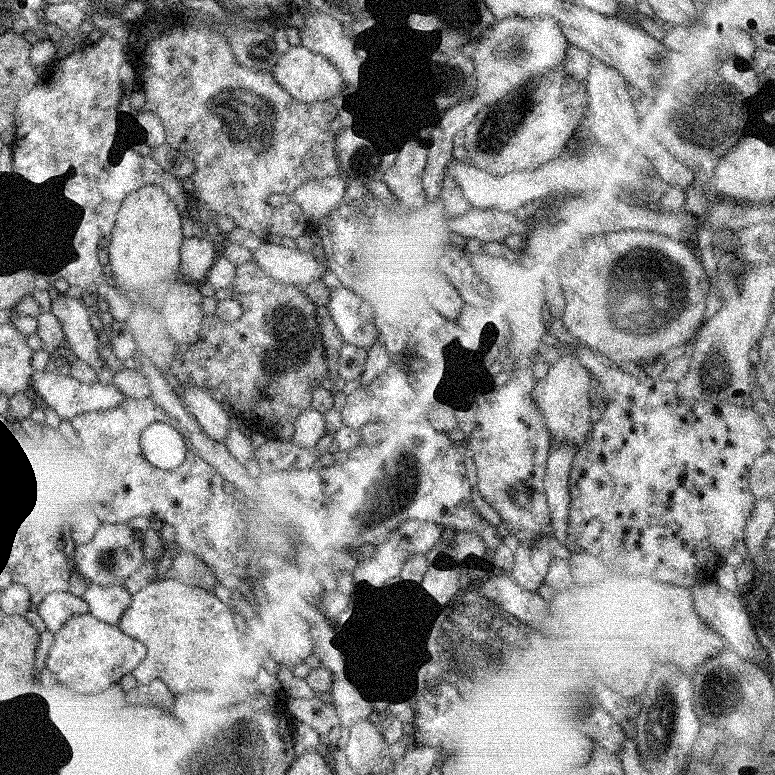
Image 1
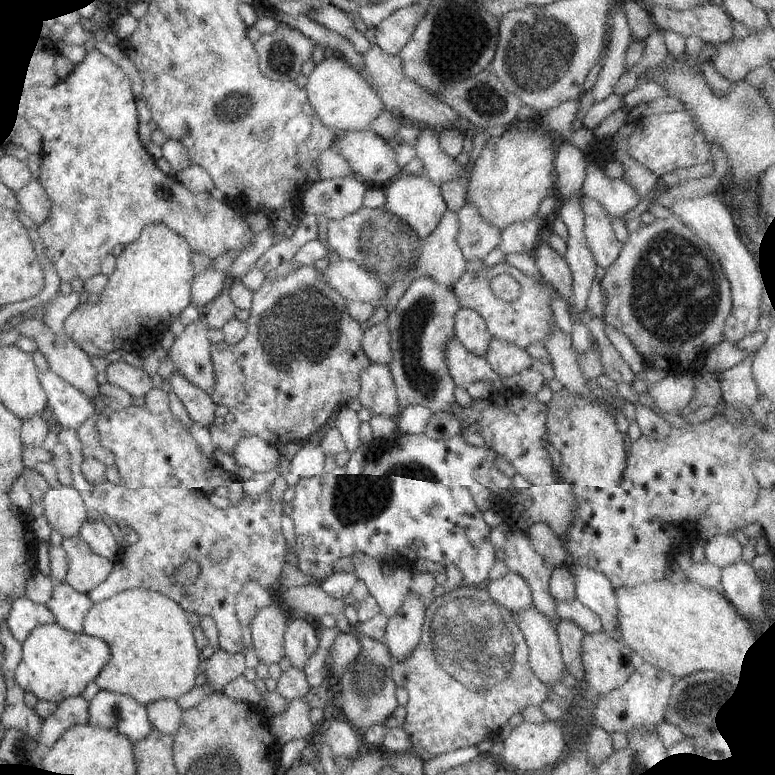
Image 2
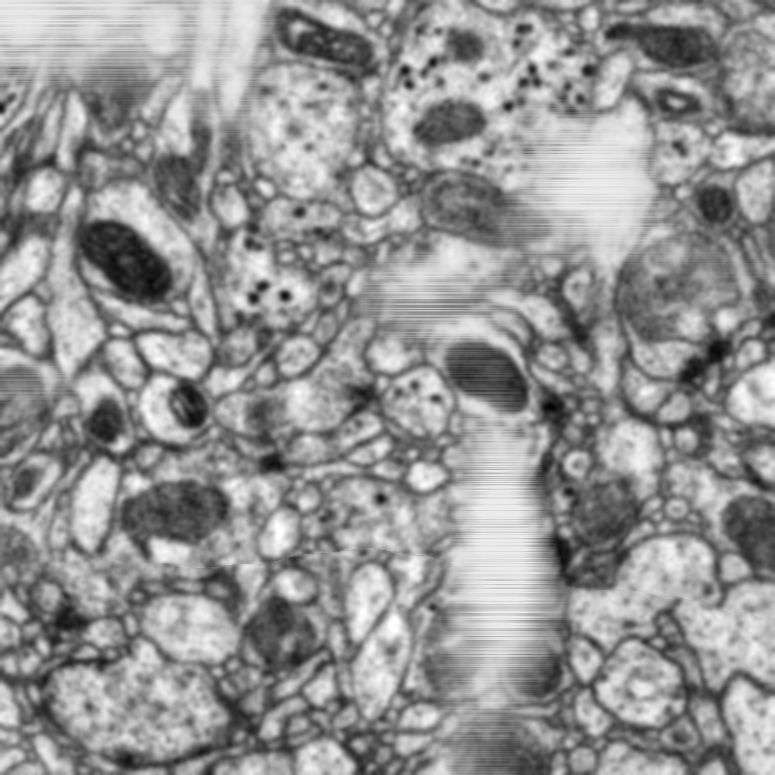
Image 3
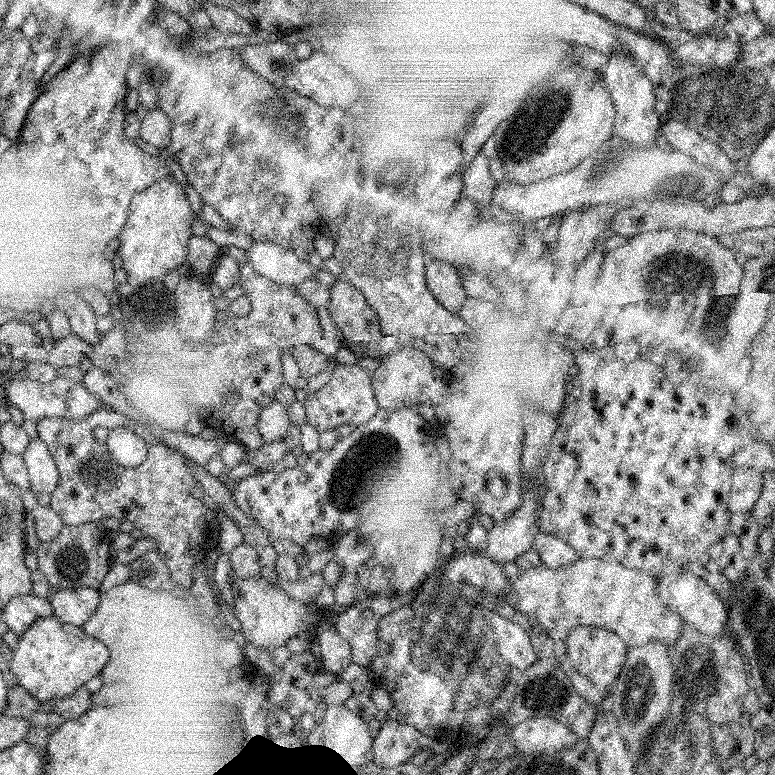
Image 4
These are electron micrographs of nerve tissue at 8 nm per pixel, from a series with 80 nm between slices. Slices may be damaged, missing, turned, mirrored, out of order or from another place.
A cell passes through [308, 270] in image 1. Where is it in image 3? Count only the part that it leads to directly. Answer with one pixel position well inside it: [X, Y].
[280, 536]

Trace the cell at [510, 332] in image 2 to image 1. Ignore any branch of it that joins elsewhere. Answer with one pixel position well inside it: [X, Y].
[454, 265]

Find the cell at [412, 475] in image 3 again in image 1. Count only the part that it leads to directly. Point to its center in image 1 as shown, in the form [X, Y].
[308, 428]

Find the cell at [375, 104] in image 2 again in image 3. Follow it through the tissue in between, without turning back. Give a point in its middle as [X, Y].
[92, 501]

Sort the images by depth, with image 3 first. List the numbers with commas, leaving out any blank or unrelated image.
3, 4, 1, 2

